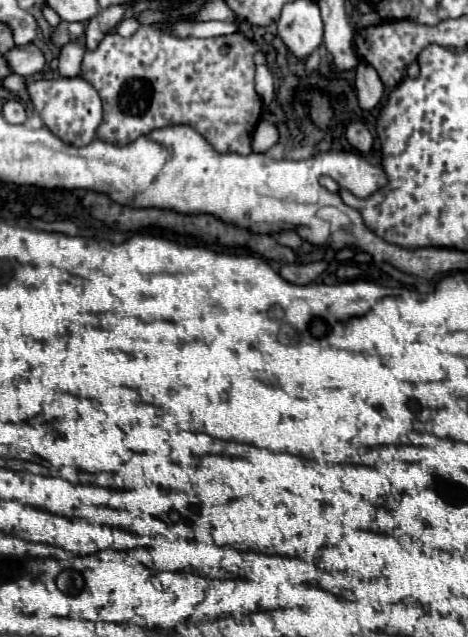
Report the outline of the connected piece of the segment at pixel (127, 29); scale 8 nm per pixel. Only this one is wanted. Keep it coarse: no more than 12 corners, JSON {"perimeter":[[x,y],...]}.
{"perimeter":[[124,18],[116,32],[120,36],[132,36],[140,22],[132,18]]}

